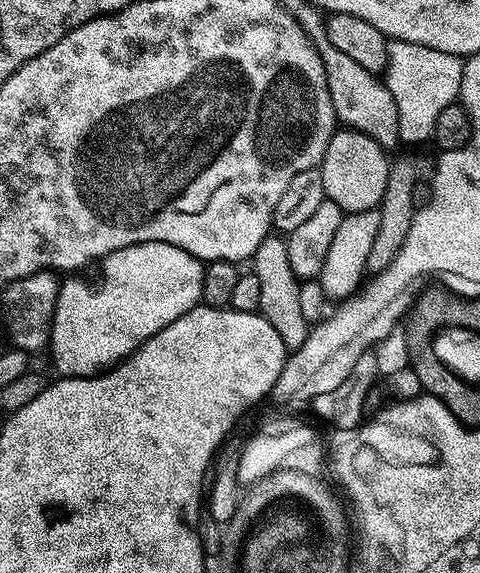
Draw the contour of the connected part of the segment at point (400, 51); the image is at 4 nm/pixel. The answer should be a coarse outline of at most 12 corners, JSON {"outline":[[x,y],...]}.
{"outline":[[390,41],[385,83],[402,143],[432,139],[463,60]]}

